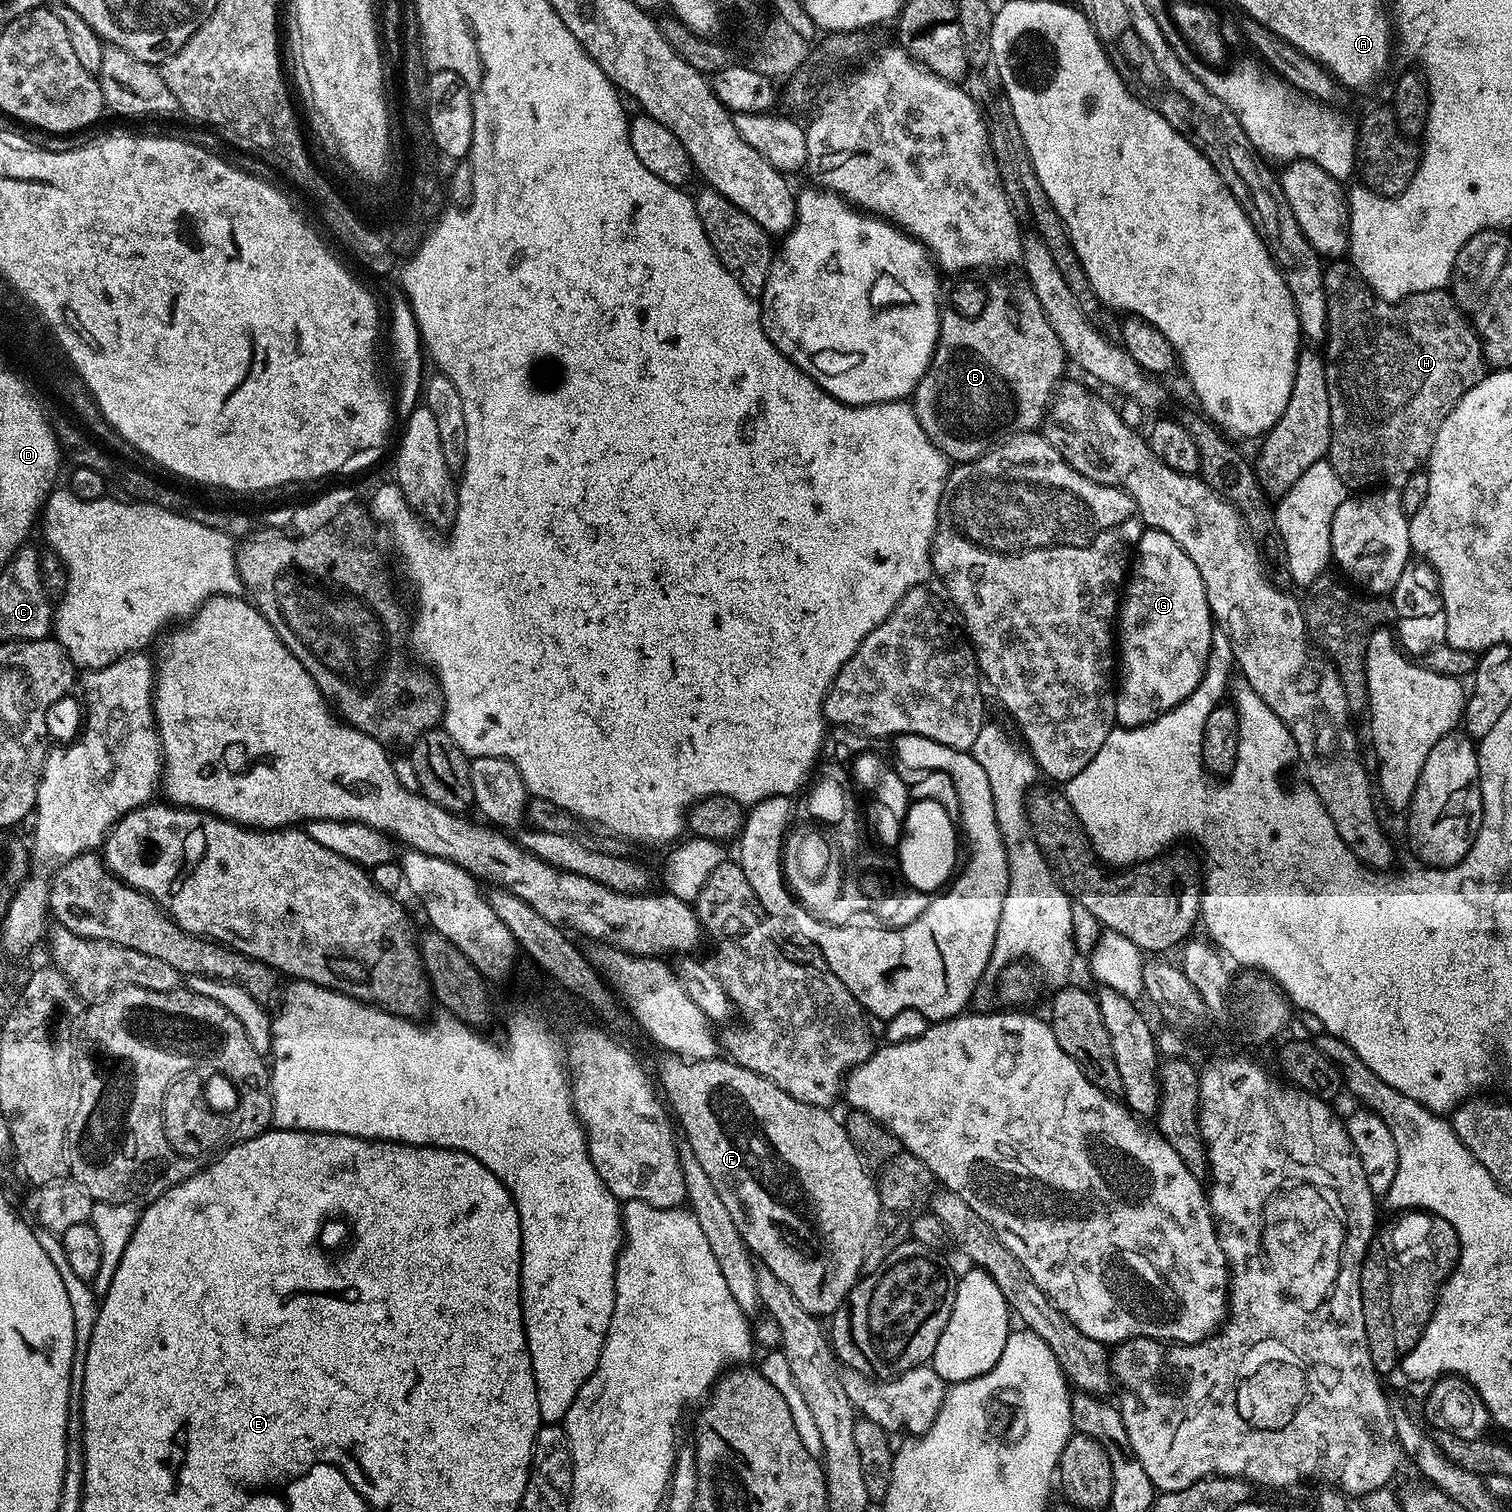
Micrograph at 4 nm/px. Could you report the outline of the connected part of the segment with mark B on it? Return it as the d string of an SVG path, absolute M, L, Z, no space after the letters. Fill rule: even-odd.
M964 280L940 300L940 333L910 403L922 430L945 458L952 462L976 460L1001 438L1043 425L1044 414L1061 383L1064 364L1062 342L1046 322L1046 314L1042 314L1031 288L1015 288L1000 280Z

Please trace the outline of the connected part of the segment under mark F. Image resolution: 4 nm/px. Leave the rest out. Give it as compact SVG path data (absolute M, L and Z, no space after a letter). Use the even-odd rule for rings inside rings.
M677 1054L662 1056L664 1057L660 1060L658 1084L662 1089L663 1099L675 1121L677 1118L680 1122L679 1131L682 1136L682 1131L684 1131L684 1136L688 1139L689 1146L692 1147L689 1148L690 1154L702 1166L702 1170L706 1170L710 1182L714 1182L714 1190L718 1190L718 1198L722 1198L726 1210L730 1210L730 1218L734 1218L734 1226L738 1226L749 1251L790 1288L791 1293L807 1312L811 1312L817 1318L831 1317L832 1313L847 1300L848 1291L860 1279L864 1267L864 1255L872 1240L870 1239L872 1231L875 1230L876 1223L878 1223L878 1228L882 1220L877 1181L873 1177L872 1180L868 1177L869 1169L860 1159L860 1153L850 1142L843 1123L839 1119L836 1121L831 1116L833 1113L829 1109L816 1108L812 1104L798 1102L793 1096L786 1094L778 1086L774 1086L774 1082L746 1070L730 1058L723 1058L724 1060L720 1060L721 1058L685 1058Z

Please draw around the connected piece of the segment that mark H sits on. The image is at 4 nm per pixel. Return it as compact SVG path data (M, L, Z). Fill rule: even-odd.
M1336 258L1331 261L1332 265L1324 268L1324 293L1328 299L1328 331L1326 343L1323 345L1322 355L1324 357L1324 369L1326 370L1326 394L1330 394L1330 426L1332 437L1328 447L1327 461L1334 466L1334 474L1342 478L1342 482L1349 486L1356 483L1360 486L1401 486L1411 476L1419 473L1425 467L1427 458L1432 453L1432 443L1450 410L1470 390L1481 376L1485 375L1486 365L1484 363L1484 350L1481 337L1477 336L1471 323L1462 313L1456 309L1452 301L1451 291L1430 290L1429 292L1415 292L1404 299L1395 302L1380 299L1359 276L1356 269L1344 258Z

